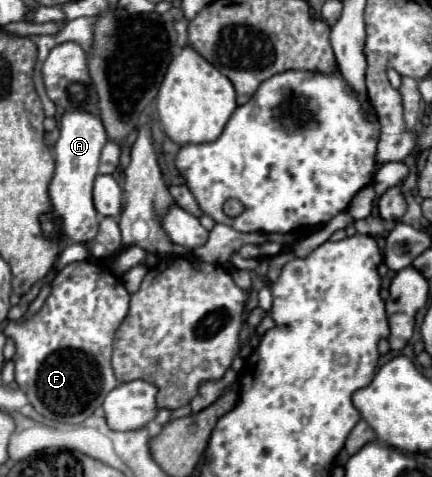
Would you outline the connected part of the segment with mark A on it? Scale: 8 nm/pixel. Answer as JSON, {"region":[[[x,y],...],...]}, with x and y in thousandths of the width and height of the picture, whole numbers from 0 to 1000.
{"region":[[[150,233],[137,249],[137,296],[127,300],[127,367],[113,388],[123,451],[100,451],[95,472],[109,497],[127,493],[123,455],[141,459],[141,484],[160,505],[211,509],[229,484],[229,459],[215,430],[215,379],[229,354],[234,312],[248,300],[248,279],[234,249],[201,233]]]}

